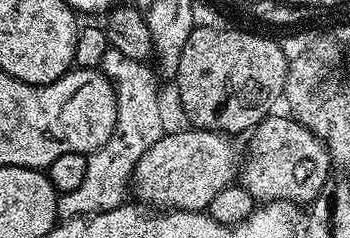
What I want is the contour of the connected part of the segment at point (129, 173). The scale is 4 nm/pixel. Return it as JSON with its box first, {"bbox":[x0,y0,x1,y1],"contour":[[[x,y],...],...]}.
{"bbox":[57,47,165,222],"contour":[[[110,47],[105,51],[101,68],[115,88],[117,123],[107,142],[88,156],[81,187],[77,187],[77,191],[59,194],[57,211],[64,222],[75,217],[91,217],[95,213],[113,211],[124,204],[133,185],[137,163],[141,163],[141,155],[145,155],[145,151],[149,151],[149,147],[153,147],[153,143],[157,143],[165,132],[156,70],[150,64],[129,59],[129,55],[121,55],[121,51]]]}

